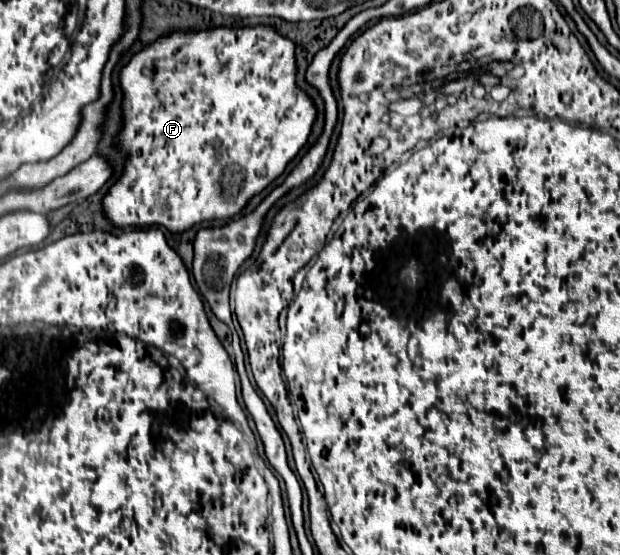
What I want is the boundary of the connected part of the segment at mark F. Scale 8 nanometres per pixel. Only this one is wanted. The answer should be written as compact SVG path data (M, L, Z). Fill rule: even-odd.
M256 26L256 28L216 28L216 30L206 30L206 32L172 32L166 38L160 38L158 42L146 46L140 54L132 56L132 60L122 68L120 72L120 84L124 90L124 130L120 132L120 148L124 148L130 156L126 162L126 170L122 174L122 178L108 190L108 194L104 196L104 212L106 216L116 224L116 226L152 226L152 224L160 224L166 226L170 232L184 232L194 224L206 222L206 220L220 220L220 218L230 218L234 214L238 214L246 202L262 192L272 180L276 180L286 164L302 150L302 146L308 140L308 134L312 130L314 118L316 118L316 108L312 104L312 100L296 88L296 60L294 60L294 44L282 36L278 36L272 28L268 26ZM228 166L240 166L244 176L242 176L242 184L236 196L228 198L224 194L224 186L222 186L222 178L224 178L224 170Z

